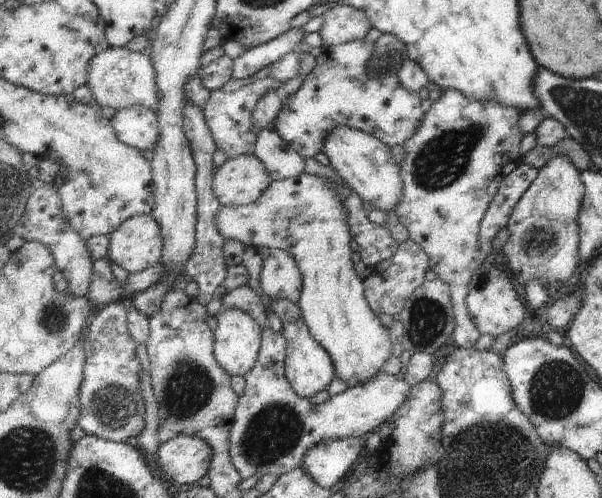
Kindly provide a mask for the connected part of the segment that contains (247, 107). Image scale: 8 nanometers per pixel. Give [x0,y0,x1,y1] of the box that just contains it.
[205,77,284,159]

